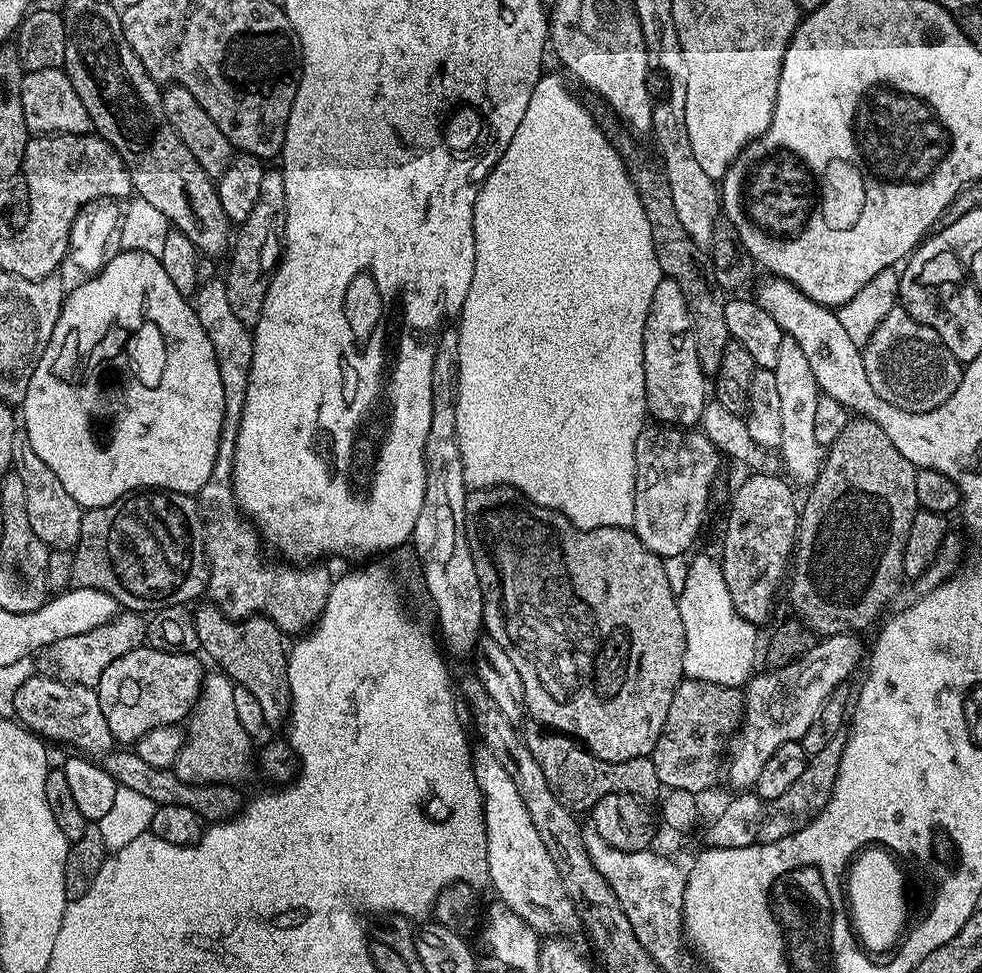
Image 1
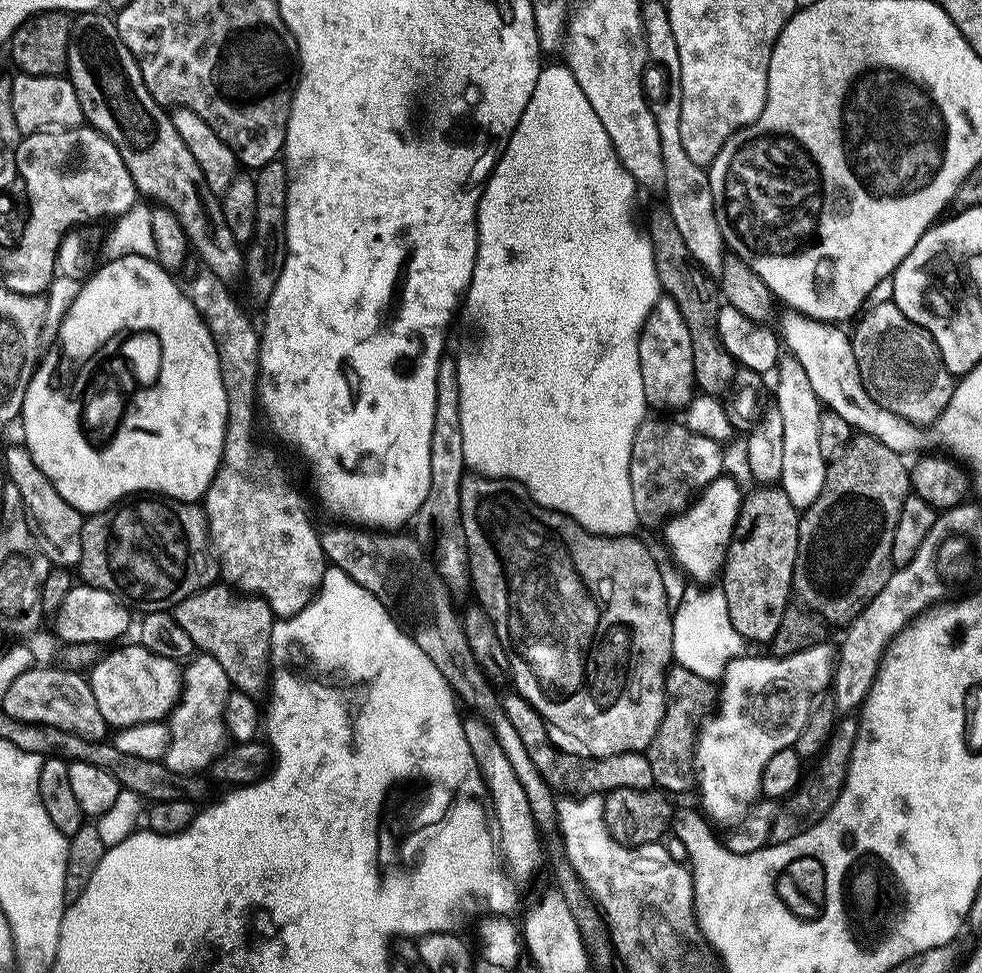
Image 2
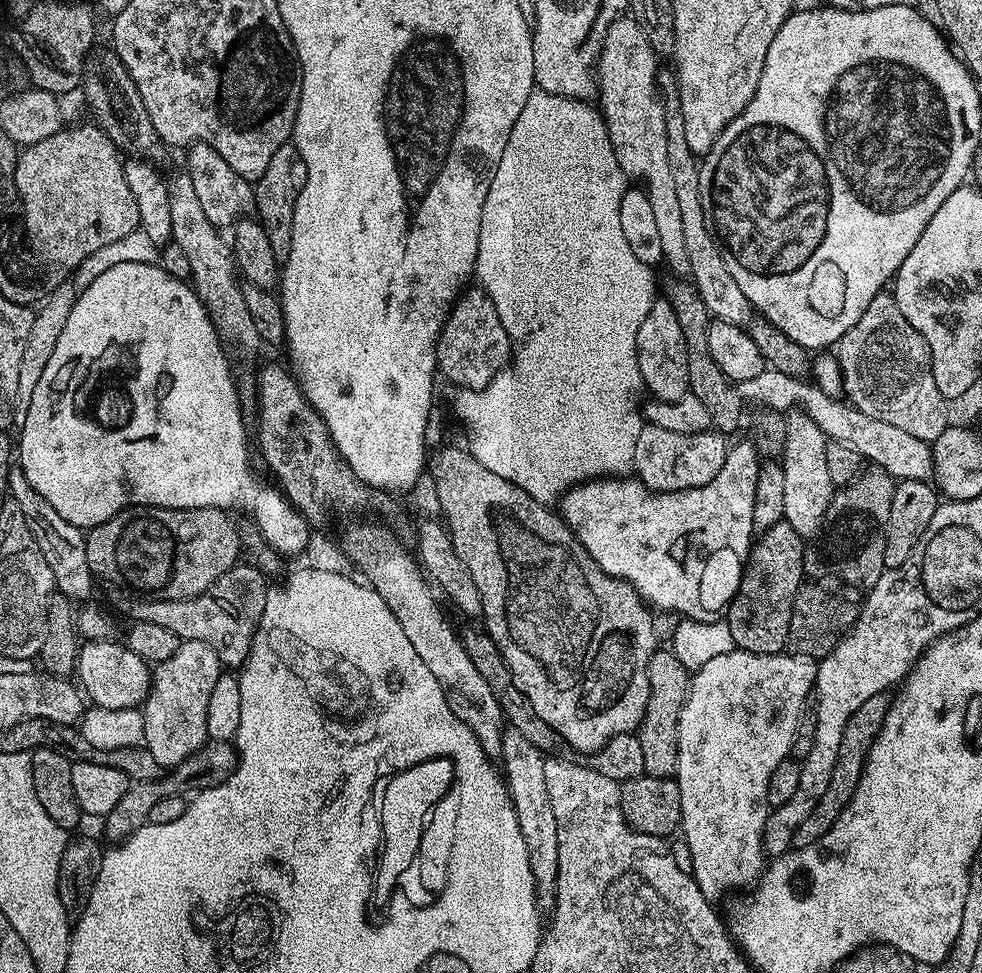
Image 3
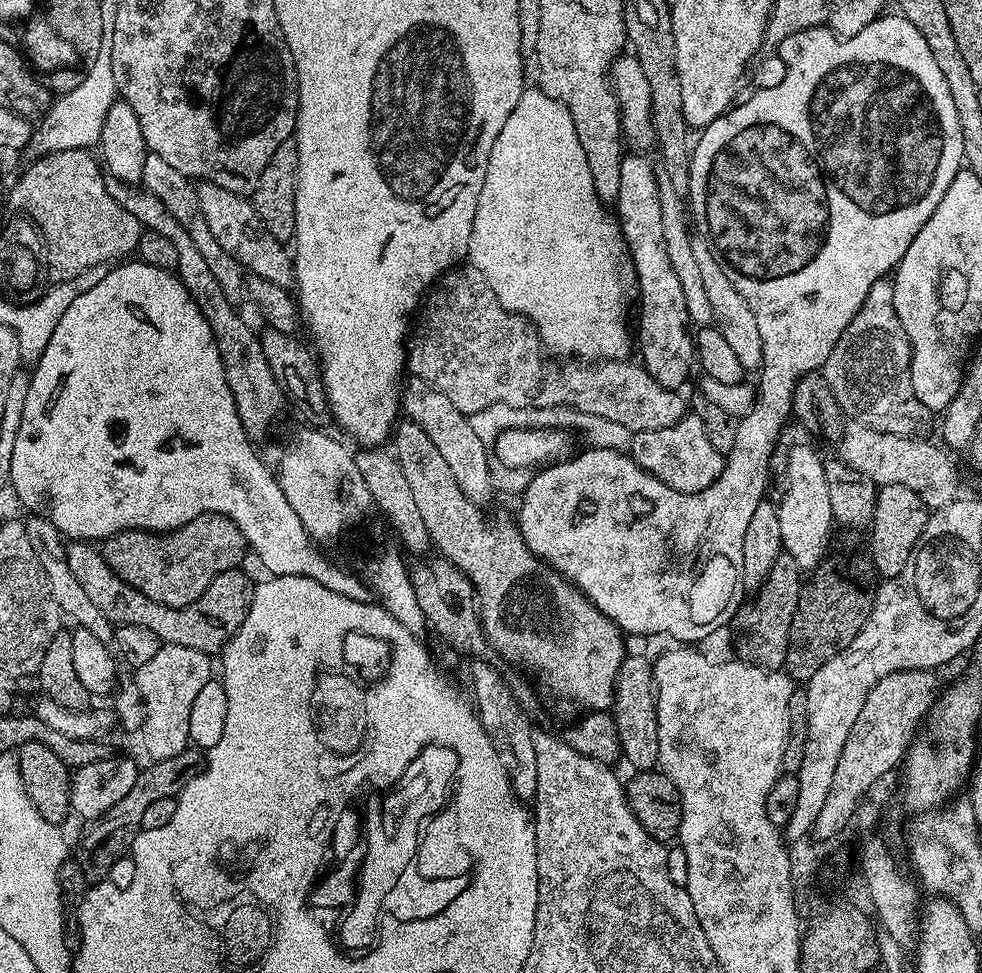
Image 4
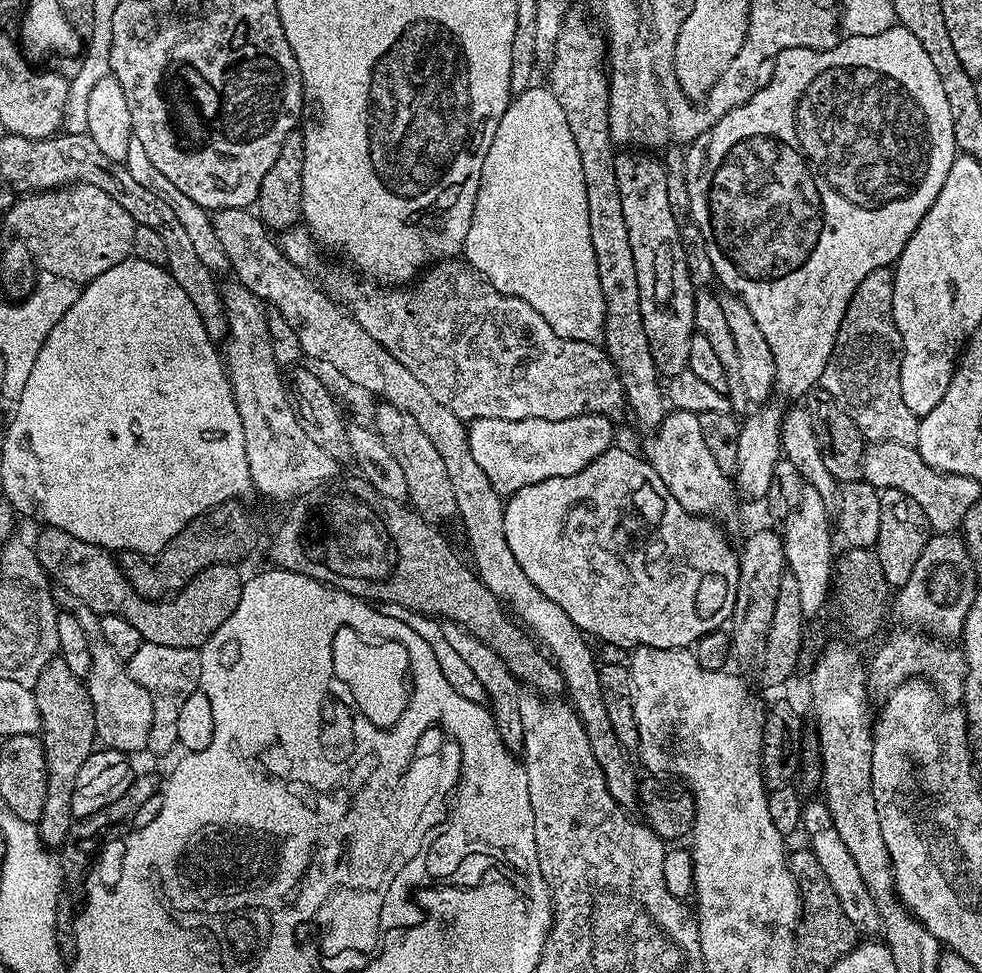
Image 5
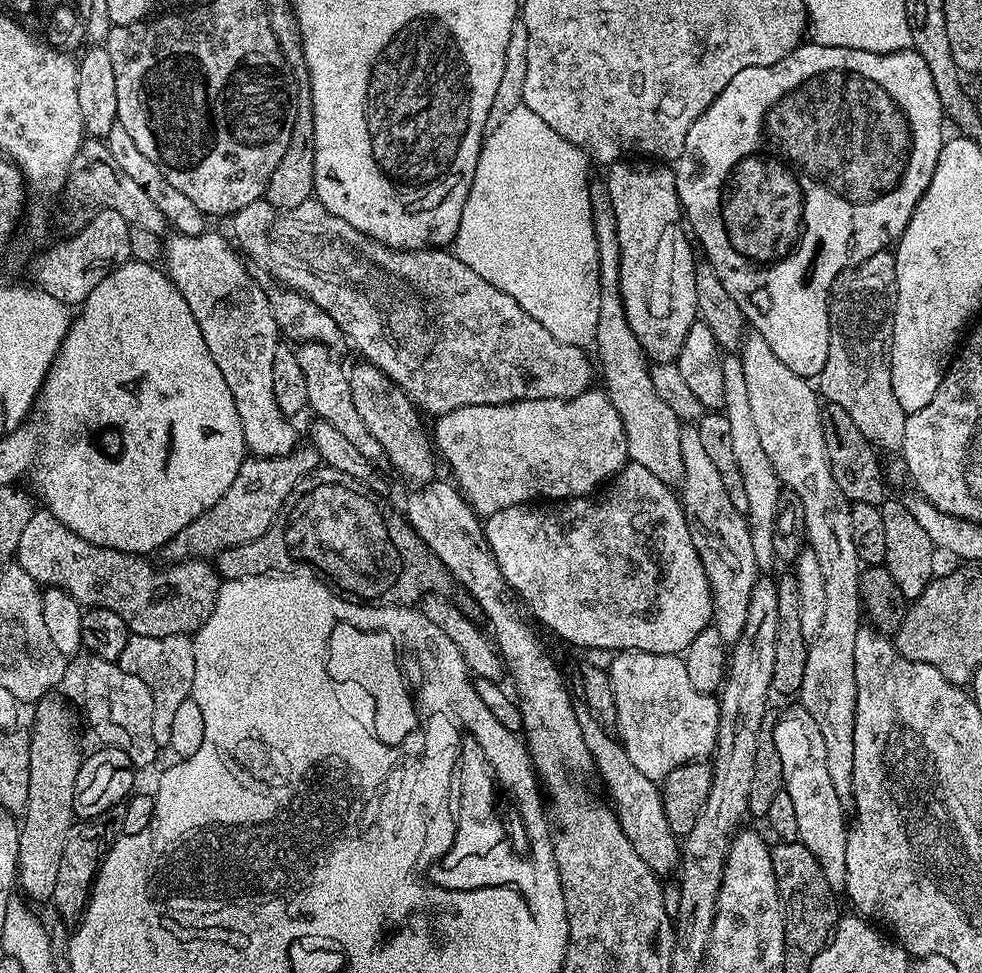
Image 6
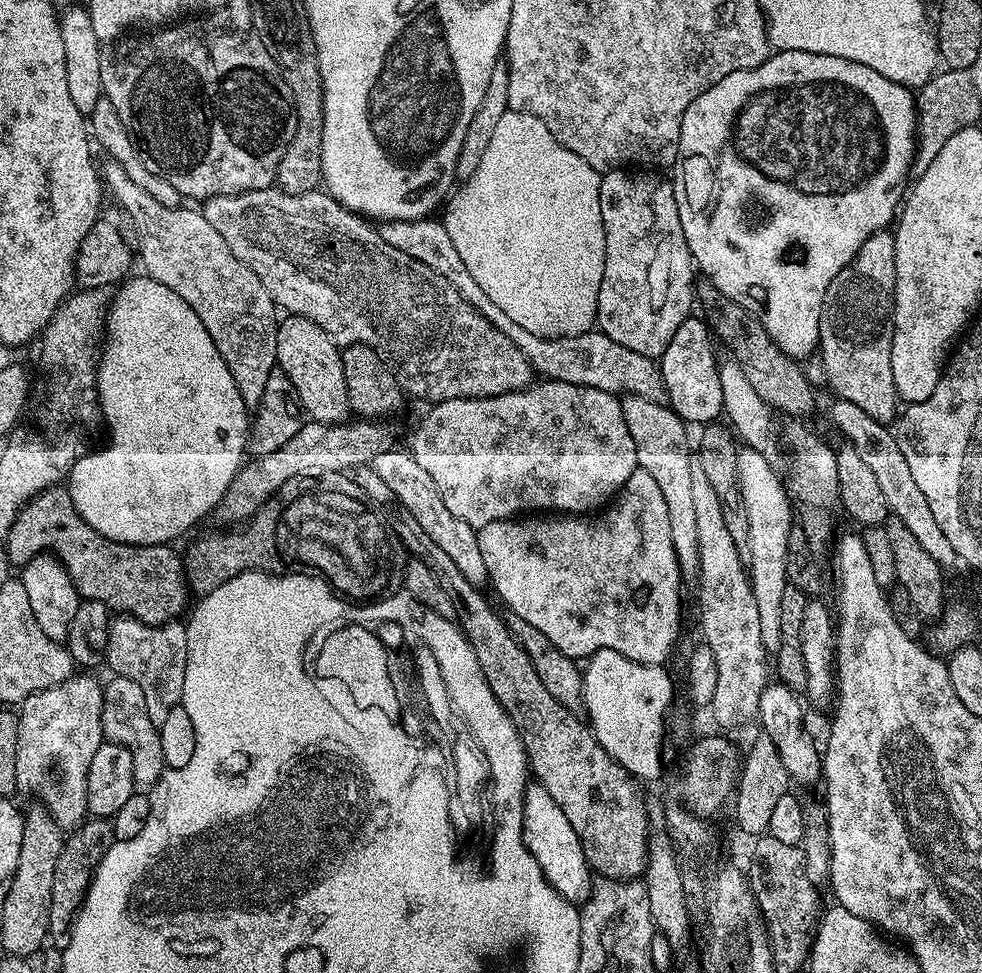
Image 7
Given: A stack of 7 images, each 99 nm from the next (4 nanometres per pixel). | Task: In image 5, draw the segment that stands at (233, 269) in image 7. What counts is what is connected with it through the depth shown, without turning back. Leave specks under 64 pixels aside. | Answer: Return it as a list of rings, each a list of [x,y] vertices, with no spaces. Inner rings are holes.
[[[231,283],[222,288],[224,313],[228,315],[228,335],[222,344],[222,359],[242,418],[250,478],[257,493],[260,491],[272,500],[291,502],[308,491],[310,482],[331,481],[337,475],[338,462],[306,438],[306,430],[302,430],[296,419],[285,377],[284,380],[280,377],[282,368],[274,358],[265,305],[253,292],[246,290],[246,286]]]

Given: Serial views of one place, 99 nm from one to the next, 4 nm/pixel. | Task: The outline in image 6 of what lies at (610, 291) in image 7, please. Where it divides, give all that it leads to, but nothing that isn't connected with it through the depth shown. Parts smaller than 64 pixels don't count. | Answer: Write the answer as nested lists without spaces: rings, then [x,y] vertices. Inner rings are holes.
[[[621,158],[615,164],[607,165],[606,172],[606,183],[618,232],[620,297],[626,310],[626,322],[630,330],[634,330],[634,338],[638,338],[645,356],[652,364],[671,364],[682,350],[686,330],[690,330],[690,326],[698,318],[694,249],[688,245],[690,236],[682,223],[675,171],[664,162],[649,162],[644,158]]]

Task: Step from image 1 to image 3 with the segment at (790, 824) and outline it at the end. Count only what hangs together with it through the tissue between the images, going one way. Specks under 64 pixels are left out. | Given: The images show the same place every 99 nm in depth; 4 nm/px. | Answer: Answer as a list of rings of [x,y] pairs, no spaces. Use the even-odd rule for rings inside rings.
[[[883,695],[872,696],[866,702],[862,702],[862,706],[858,706],[858,710],[854,710],[854,714],[850,714],[850,718],[846,722],[846,734],[842,738],[842,746],[838,746],[838,762],[834,766],[830,786],[826,786],[826,794],[822,794],[818,806],[814,806],[814,810],[810,810],[806,822],[802,822],[802,826],[798,826],[792,839],[796,848],[805,848],[816,840],[820,840],[822,834],[826,834],[826,830],[830,830],[832,823],[840,817],[840,811],[850,802],[860,781],[860,773],[864,770],[864,762],[868,758],[872,742],[880,733],[884,714],[888,710],[889,701],[884,699]]]

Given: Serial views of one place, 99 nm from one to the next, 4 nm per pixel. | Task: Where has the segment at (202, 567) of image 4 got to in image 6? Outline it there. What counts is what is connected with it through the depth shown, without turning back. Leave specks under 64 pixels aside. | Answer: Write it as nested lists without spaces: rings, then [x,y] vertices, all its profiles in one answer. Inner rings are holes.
[[[297,446],[285,456],[253,456],[249,455],[238,466],[238,474],[234,482],[230,482],[230,490],[220,497],[210,510],[198,514],[190,526],[186,526],[162,549],[165,561],[179,562],[185,558],[215,558],[222,550],[230,550],[234,546],[242,546],[254,542],[254,538],[262,538],[266,530],[275,522],[284,510],[286,498],[292,493],[292,487],[300,481],[300,477],[308,475],[321,467],[319,453],[311,446]]]

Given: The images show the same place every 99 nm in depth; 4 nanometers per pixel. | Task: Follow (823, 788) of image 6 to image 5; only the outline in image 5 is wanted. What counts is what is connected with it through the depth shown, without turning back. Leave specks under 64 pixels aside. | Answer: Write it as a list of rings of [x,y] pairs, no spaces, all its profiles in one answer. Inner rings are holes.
[[[820,800],[818,802],[807,801],[804,805],[801,827],[805,834],[807,832],[809,849],[818,858],[819,865],[825,871],[826,878],[829,879],[830,886],[833,887],[838,902],[842,905],[842,912],[855,926],[857,935],[864,938],[877,937],[883,931],[877,903],[870,897],[870,892],[866,888],[865,882],[862,881],[862,874],[859,873],[857,862],[851,857],[850,850],[839,837],[838,830],[834,827],[833,818],[830,817],[827,803]]]

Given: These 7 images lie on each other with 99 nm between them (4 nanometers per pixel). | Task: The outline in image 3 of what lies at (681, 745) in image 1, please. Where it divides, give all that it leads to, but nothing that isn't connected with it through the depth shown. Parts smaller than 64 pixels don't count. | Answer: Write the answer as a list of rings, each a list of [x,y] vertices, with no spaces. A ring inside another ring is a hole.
[[[657,650],[653,652],[648,663],[648,677],[650,678],[650,698],[644,711],[644,721],[638,729],[642,742],[642,762],[644,771],[650,776],[676,775],[676,723],[684,701],[688,699],[690,687],[690,672],[684,663],[671,650]]]

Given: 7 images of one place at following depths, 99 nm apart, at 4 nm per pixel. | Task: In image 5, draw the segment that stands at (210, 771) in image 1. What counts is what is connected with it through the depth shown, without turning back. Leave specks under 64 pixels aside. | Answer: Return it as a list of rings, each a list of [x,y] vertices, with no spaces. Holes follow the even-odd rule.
[[[141,643],[138,654],[126,662],[126,675],[141,684],[154,702],[154,722],[150,722],[150,738],[147,751],[168,752],[178,744],[178,714],[186,703],[186,698],[194,694],[200,686],[200,654],[194,648],[178,646],[158,646]]]

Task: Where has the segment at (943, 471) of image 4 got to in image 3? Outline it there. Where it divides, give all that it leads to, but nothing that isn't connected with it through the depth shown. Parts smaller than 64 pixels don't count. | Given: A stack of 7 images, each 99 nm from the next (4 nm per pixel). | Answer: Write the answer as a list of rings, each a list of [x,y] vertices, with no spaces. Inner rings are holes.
[[[792,378],[792,384],[784,384],[784,400],[793,400],[796,406],[802,406],[827,439],[847,444],[859,457],[874,462],[875,467],[893,479],[925,479],[931,473],[932,452],[927,441],[915,438],[898,426],[863,414],[851,404],[826,394],[815,383]]]

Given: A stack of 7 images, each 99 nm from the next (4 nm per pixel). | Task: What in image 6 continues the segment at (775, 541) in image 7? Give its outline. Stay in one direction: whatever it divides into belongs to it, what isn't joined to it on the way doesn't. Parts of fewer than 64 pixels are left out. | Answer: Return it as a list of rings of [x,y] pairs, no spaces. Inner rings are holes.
[[[728,354],[722,359],[722,379],[724,385],[724,407],[726,422],[730,422],[730,443],[734,449],[734,458],[738,461],[738,470],[742,470],[742,486],[746,486],[746,519],[750,530],[750,543],[754,545],[754,558],[757,569],[764,570],[774,564],[774,534],[782,485],[776,471],[762,450],[762,441],[758,439],[758,430],[754,427],[754,417],[750,414],[750,398],[746,390],[746,374],[742,370],[739,355]]]

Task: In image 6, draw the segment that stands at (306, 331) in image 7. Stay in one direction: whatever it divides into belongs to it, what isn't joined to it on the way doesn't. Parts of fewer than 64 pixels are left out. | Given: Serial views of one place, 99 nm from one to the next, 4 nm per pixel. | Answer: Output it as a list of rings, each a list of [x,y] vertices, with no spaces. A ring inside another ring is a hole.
[[[304,342],[295,351],[302,374],[306,378],[307,407],[311,410],[313,408],[319,419],[326,420],[337,428],[356,447],[358,454],[368,457],[373,462],[379,461],[384,454],[382,446],[378,442],[378,438],[374,438],[374,434],[370,434],[370,430],[366,430],[366,422],[362,422],[357,408],[354,407],[354,397],[350,394],[350,382],[345,365],[340,365],[332,357],[335,356],[333,349],[324,344]]]

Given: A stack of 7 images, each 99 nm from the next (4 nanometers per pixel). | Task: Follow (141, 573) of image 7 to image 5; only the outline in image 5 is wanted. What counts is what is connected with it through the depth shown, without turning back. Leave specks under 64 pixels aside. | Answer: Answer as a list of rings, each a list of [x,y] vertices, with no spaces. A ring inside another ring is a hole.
[[[44,526],[39,530],[41,531],[40,537],[34,540],[34,547],[38,562],[44,573],[48,575],[49,581],[70,590],[70,594],[74,594],[74,598],[82,598],[82,602],[86,602],[86,606],[90,606],[90,610],[94,610],[100,616],[126,618],[126,622],[130,622],[130,626],[134,626],[134,630],[138,630],[141,641],[150,644],[200,649],[220,629],[222,622],[226,622],[226,618],[232,613],[234,606],[238,606],[238,598],[244,589],[239,567],[231,564],[215,564],[199,572],[185,588],[171,598],[147,600],[145,596],[137,594],[134,586],[130,586],[119,563],[114,559],[113,553],[109,552],[107,548],[99,548],[90,542],[82,542],[82,538],[74,538],[74,534],[66,534],[66,530],[61,528]]]

